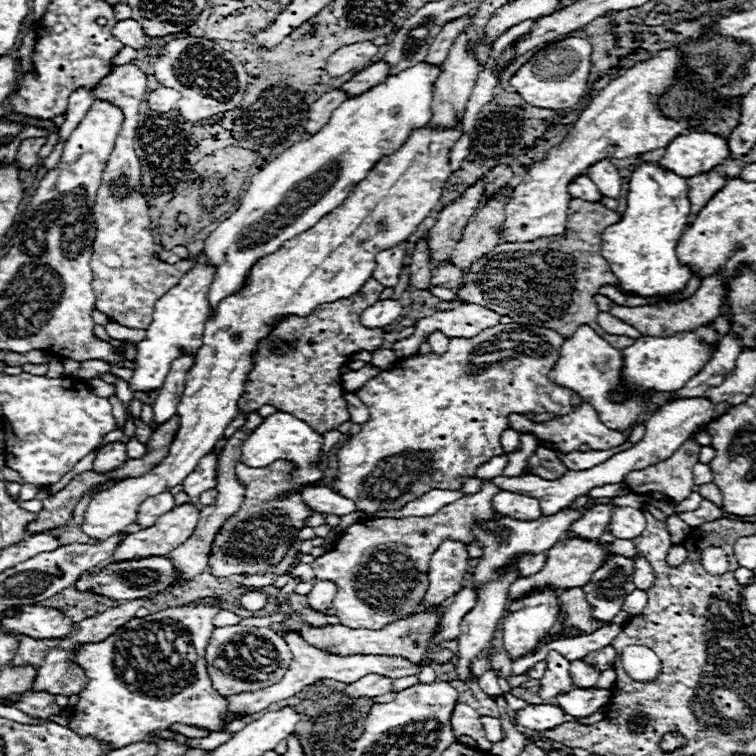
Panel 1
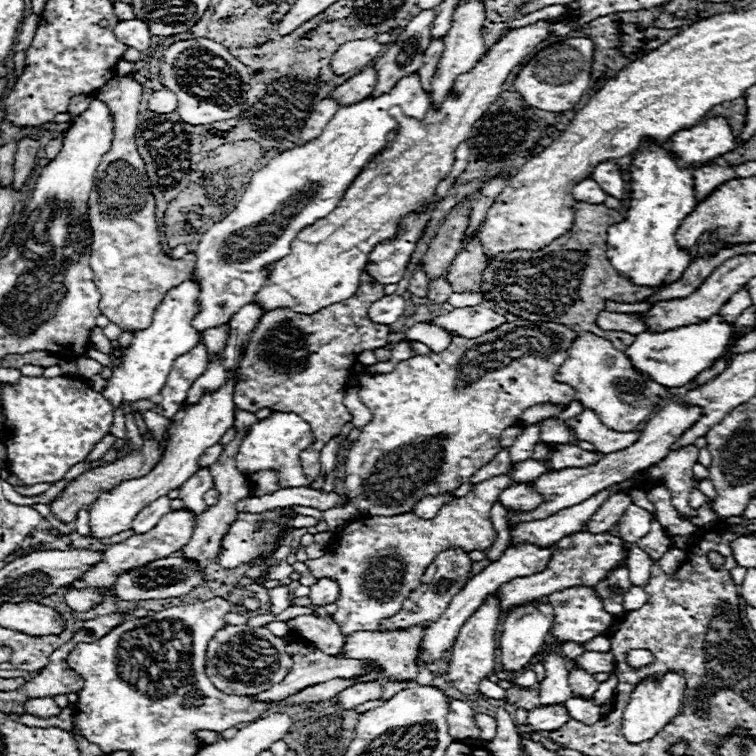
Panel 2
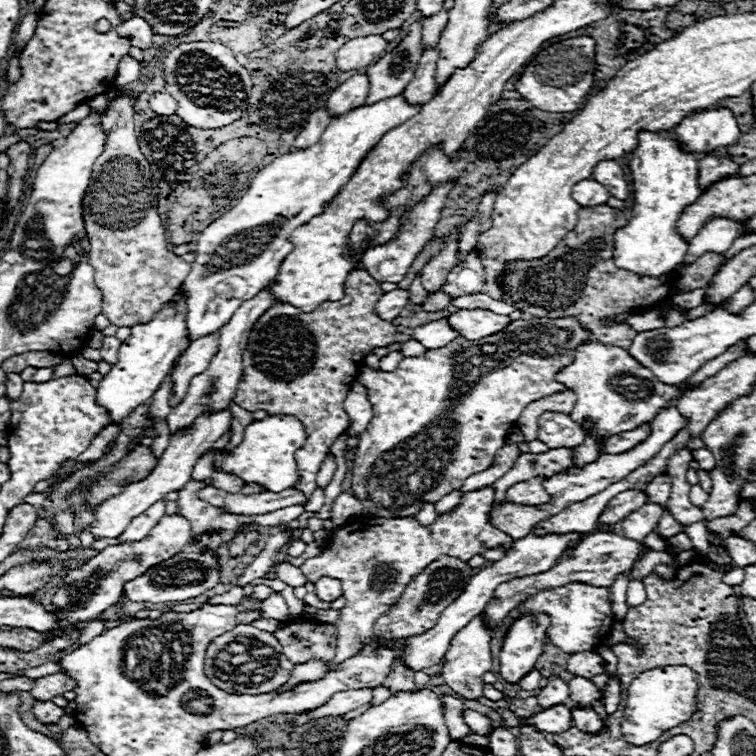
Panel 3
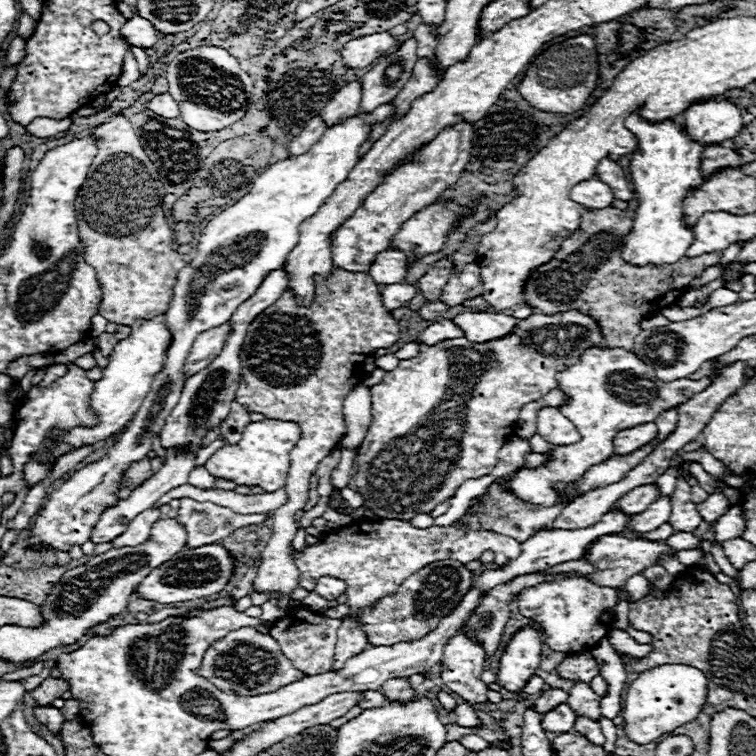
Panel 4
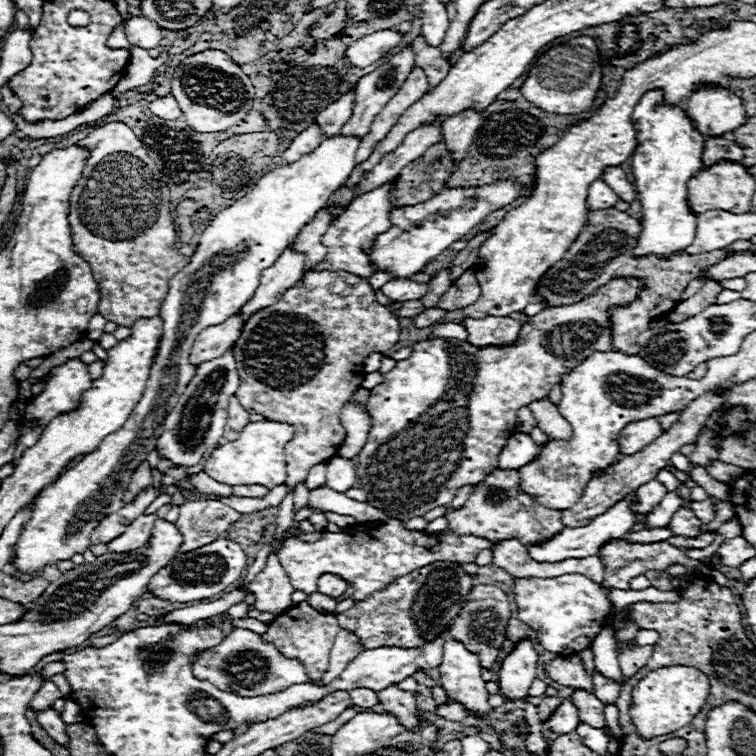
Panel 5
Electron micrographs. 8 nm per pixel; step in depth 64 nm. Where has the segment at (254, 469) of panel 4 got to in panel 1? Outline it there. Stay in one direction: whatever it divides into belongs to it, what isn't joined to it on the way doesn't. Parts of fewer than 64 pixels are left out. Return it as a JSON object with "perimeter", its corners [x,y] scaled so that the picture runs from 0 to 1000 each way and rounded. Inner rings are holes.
{"perimeter":[[[365,545],[354,553],[349,553],[349,558],[323,582],[317,611],[331,619],[349,619],[368,606],[389,608],[394,616],[394,622],[389,624],[389,635],[397,640],[413,640],[415,635],[426,632],[426,622],[423,622],[426,587],[429,587],[426,574],[421,574],[402,556],[397,556],[381,545]]]}

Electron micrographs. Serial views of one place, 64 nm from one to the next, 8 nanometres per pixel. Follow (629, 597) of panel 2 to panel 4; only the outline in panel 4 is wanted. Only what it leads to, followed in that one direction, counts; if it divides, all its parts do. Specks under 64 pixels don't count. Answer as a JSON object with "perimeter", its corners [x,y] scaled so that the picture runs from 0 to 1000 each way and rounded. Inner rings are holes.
{"perimeter":[[[841,759],[841,762],[836,762],[836,765],[828,770],[825,780],[833,786],[833,796],[836,796],[836,794],[847,794],[849,788],[854,788],[857,775],[860,775],[857,767],[854,767],[849,759]]]}

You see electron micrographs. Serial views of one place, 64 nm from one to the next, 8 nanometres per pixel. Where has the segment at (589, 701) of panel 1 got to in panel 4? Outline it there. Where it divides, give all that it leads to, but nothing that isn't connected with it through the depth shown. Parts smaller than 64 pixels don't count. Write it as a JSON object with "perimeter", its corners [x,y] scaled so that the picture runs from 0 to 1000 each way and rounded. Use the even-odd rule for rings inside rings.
{"perimeter":[[[762,947],[759,966],[762,966],[762,968],[767,968],[770,974],[775,974],[783,984],[799,984],[799,971],[796,971],[794,958],[791,958],[791,955],[786,955],[786,952],[780,952],[780,950]]]}

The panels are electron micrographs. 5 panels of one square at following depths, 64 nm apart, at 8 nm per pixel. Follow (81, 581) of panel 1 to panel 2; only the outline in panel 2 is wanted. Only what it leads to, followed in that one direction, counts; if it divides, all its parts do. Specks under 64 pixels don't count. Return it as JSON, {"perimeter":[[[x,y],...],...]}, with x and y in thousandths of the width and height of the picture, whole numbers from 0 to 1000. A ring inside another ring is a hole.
{"perimeter":[[[230,733],[225,738],[212,738],[209,743],[198,743],[183,754],[172,754],[172,759],[159,759],[151,772],[151,788],[169,796],[243,788],[265,770],[267,770],[267,759],[262,757],[262,749],[257,749],[257,743],[246,743],[238,733]]]}

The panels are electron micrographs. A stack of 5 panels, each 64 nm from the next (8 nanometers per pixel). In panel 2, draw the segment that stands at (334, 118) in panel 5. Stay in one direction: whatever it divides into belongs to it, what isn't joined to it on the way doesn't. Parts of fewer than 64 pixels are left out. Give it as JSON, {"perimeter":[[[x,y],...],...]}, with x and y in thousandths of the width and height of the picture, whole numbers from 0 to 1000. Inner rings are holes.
{"perimeter":[[[489,87],[484,93],[479,93],[476,98],[466,101],[463,106],[458,106],[455,111],[450,111],[439,127],[447,132],[447,138],[468,138],[476,135],[479,130],[484,130],[484,124],[489,124],[497,114],[497,93]]]}

